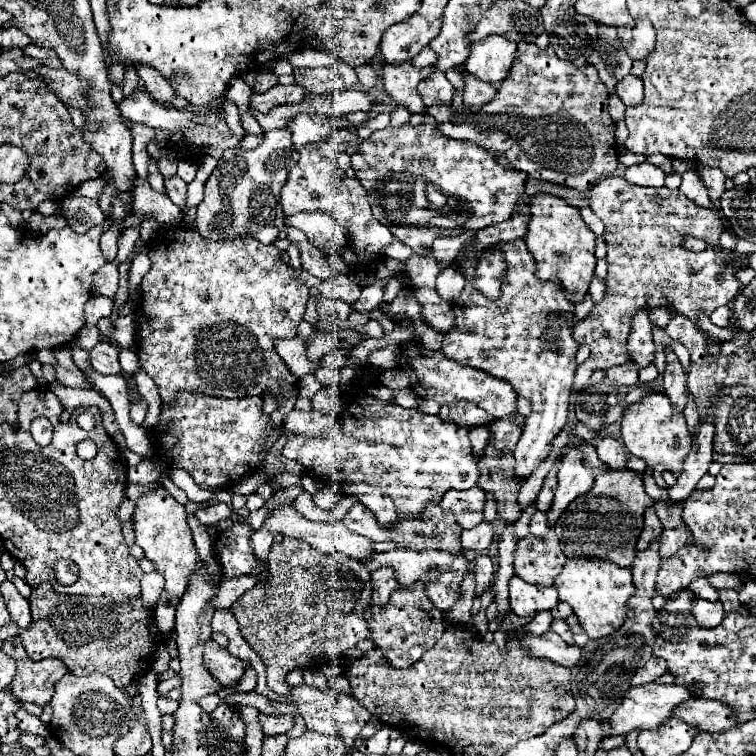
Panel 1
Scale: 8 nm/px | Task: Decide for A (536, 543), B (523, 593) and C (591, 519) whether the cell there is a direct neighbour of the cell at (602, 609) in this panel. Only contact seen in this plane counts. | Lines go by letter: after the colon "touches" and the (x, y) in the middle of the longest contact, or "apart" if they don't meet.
A: touches (559, 572)
B: touches (557, 592)
C: touches (601, 558)

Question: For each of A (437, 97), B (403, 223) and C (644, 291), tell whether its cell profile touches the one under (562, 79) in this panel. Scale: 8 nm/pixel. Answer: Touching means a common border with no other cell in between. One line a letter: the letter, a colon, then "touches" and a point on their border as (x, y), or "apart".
A: touches (438, 104)
B: touches (463, 140)
C: touches (600, 181)

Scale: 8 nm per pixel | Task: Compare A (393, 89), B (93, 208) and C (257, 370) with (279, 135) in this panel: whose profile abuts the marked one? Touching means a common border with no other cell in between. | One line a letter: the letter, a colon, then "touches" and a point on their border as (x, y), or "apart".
A: apart
B: apart
C: touches (233, 239)

